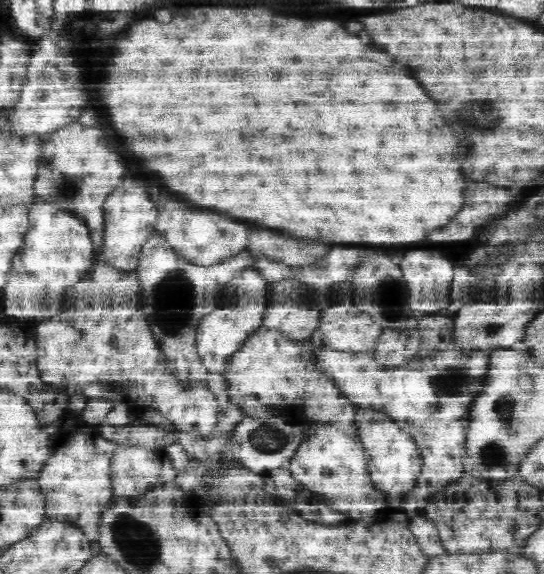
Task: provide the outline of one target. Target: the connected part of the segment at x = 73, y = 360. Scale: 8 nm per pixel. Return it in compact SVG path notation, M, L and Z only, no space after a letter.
M143 314L137 318L137 326L81 326L79 320L69 324L59 322L59 318L49 318L35 328L37 342L37 368L42 382L53 384L55 389L67 394L79 394L87 399L101 399L113 403L124 402L132 407L148 407L161 412L173 425L186 433L195 433L197 437L207 437L209 430L215 426L219 416L219 402L209 390L207 382L189 382L175 378L169 372L169 360L161 352L151 326L147 326Z

